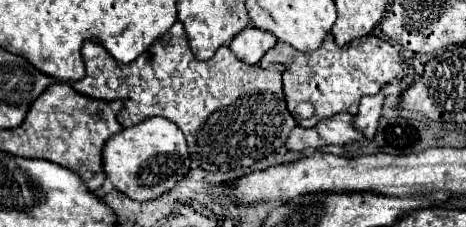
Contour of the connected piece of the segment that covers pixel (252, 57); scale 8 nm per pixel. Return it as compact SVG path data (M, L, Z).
M254 26L244 28L232 42L230 50L246 64L258 64L260 58L276 44L276 38L272 34L266 34L264 30L256 30Z

